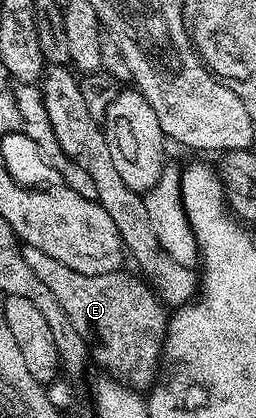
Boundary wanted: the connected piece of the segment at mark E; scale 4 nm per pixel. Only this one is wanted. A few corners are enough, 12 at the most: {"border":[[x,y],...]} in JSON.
{"border":[[26,264],[107,377],[147,391],[170,317],[120,270],[88,276]]}

